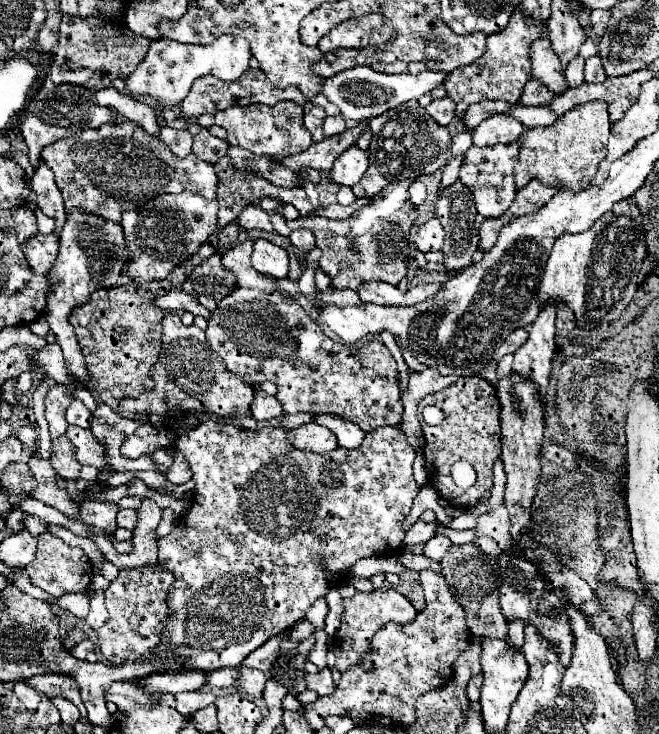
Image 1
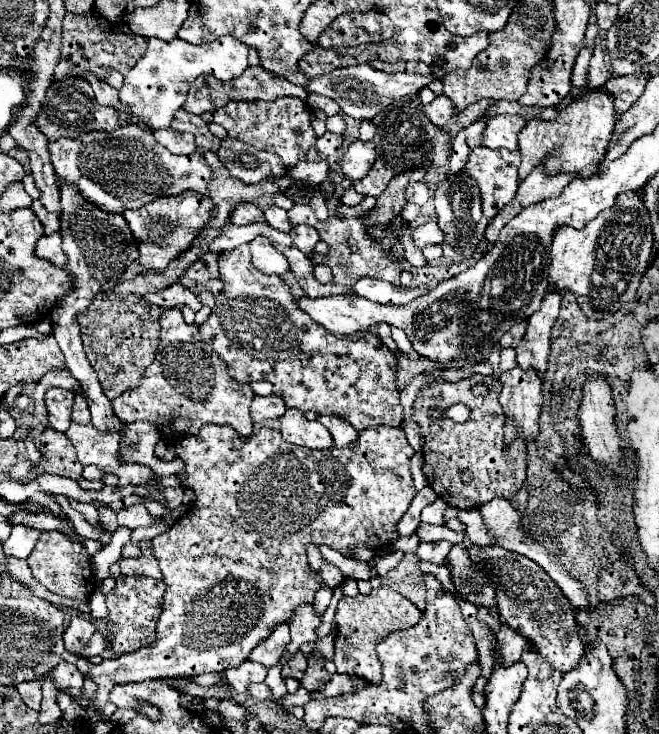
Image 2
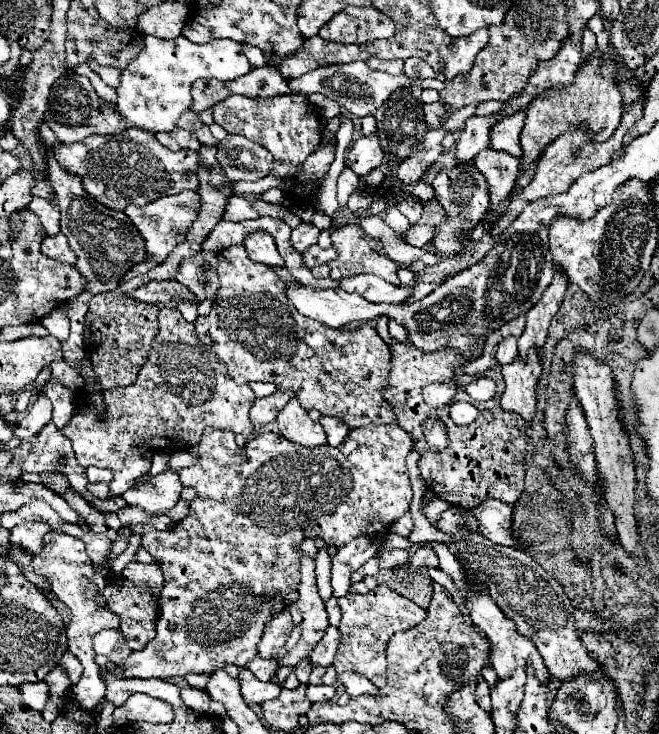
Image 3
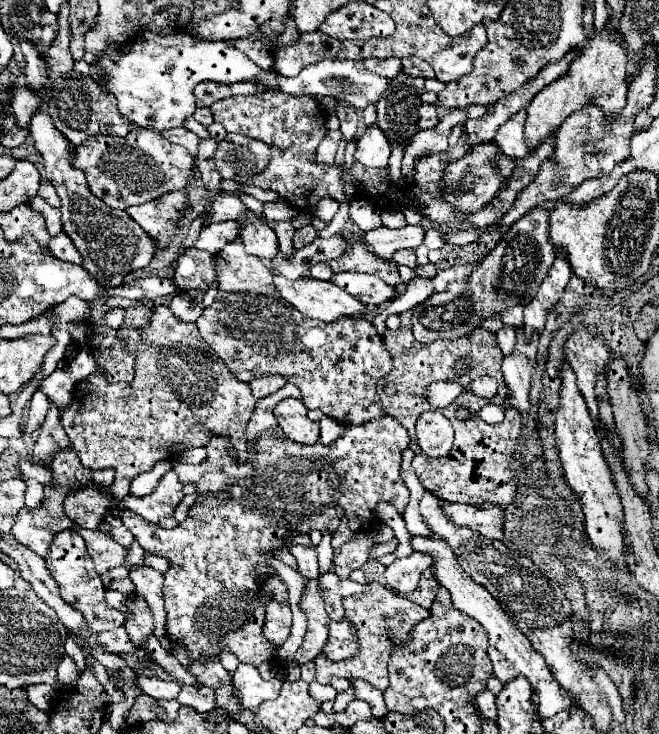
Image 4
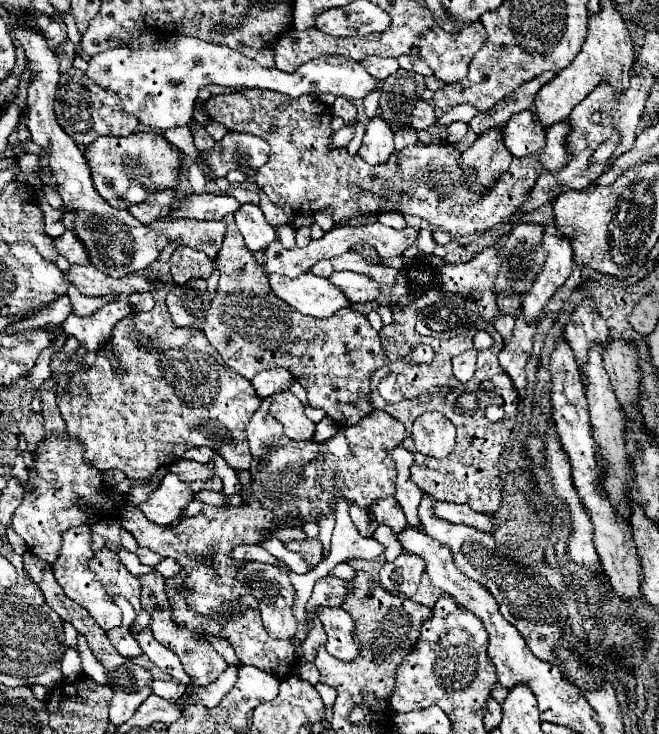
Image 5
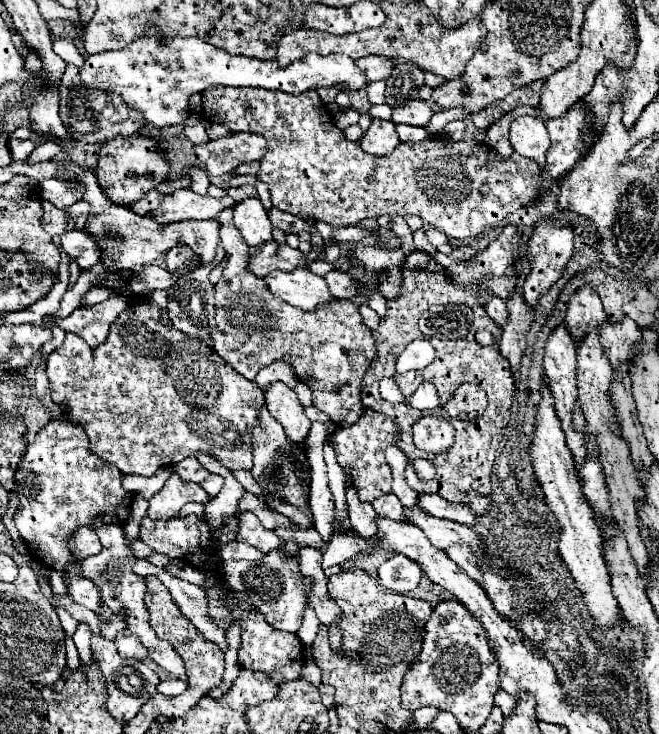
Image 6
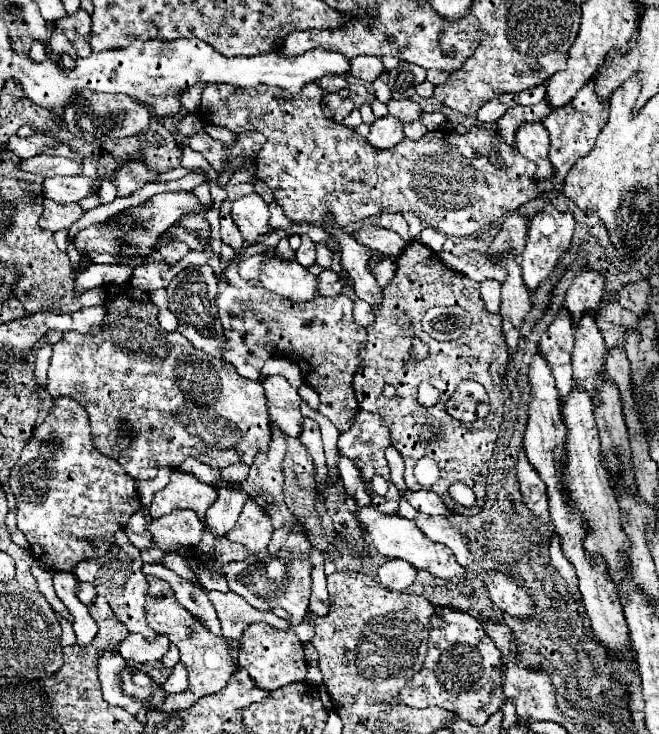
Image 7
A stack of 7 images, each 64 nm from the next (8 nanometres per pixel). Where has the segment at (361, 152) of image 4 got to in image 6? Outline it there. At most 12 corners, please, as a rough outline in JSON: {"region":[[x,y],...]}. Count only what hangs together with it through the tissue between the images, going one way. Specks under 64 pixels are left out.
{"region":[[374,118],[364,152],[384,156],[400,144],[396,122]]}

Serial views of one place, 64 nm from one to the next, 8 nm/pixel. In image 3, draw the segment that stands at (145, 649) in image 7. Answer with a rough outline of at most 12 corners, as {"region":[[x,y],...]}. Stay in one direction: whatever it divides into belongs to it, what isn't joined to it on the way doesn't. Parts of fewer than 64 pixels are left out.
{"region":[[120,630],[94,636],[94,652],[108,656],[122,642]]}

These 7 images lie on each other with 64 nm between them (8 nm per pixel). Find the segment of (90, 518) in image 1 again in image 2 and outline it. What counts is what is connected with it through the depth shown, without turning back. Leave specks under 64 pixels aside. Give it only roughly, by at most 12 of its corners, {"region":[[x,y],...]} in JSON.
{"region":[[110,508],[100,510],[100,523],[112,533],[119,527]]}

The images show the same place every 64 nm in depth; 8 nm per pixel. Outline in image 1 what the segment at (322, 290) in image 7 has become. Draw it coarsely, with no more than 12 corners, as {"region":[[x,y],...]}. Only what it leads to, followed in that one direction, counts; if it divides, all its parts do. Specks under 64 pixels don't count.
{"region":[[362,282],[360,300],[380,306],[424,302],[442,284],[400,288],[388,282]]}

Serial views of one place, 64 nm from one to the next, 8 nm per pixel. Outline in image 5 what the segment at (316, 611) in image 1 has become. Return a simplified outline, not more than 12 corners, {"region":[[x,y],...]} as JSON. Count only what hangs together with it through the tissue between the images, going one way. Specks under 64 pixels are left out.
{"region":[[334,512],[318,520],[320,542],[324,554],[330,550],[330,536],[334,530]]}

